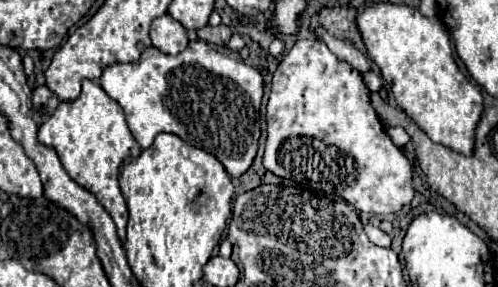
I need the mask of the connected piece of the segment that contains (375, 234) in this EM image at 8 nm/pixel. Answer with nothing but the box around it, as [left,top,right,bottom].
[364,225,390,247]

